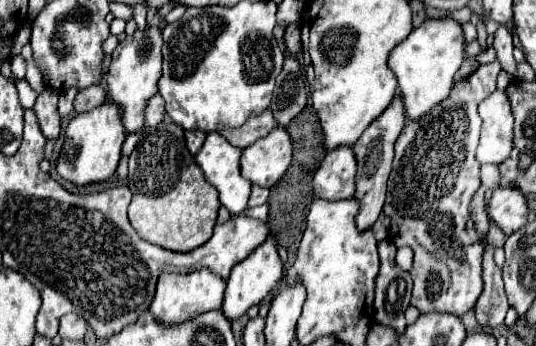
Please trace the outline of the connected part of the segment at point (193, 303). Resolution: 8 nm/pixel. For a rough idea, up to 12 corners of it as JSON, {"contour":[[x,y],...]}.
{"contour":[[206,267],[164,273],[150,311],[164,325],[220,309],[226,281]]}

